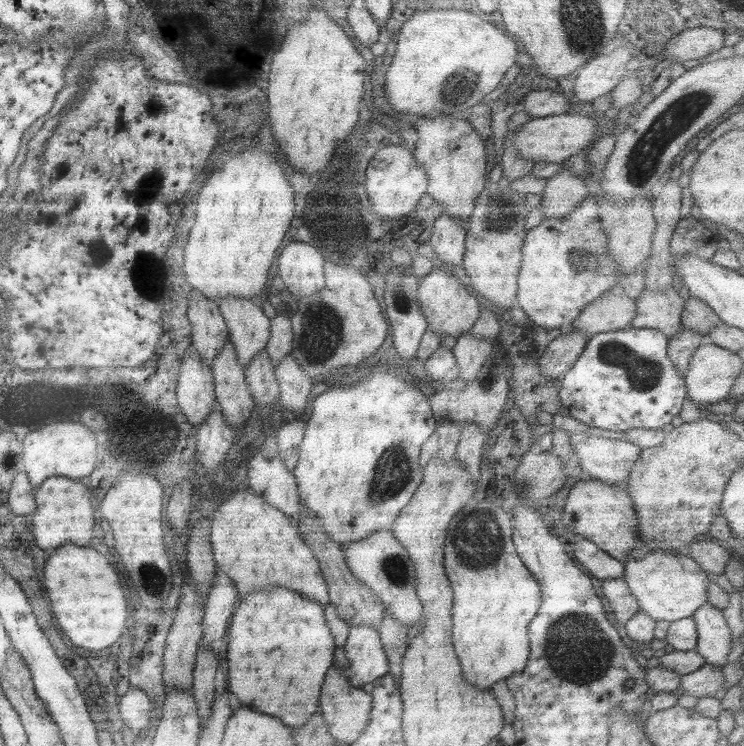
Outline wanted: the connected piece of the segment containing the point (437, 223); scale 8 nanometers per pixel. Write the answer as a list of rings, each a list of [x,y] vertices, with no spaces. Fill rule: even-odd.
[[[447,214],[438,215],[432,226],[428,244],[437,259],[450,270],[460,268],[466,234],[464,226]]]

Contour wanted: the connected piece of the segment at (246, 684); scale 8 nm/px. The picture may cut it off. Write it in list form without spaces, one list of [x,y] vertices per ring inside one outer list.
[[[273,587],[243,594],[227,628],[227,690],[247,708],[273,714],[290,730],[300,728],[315,713],[320,696],[319,686],[325,671],[332,665],[335,644],[323,616],[323,607],[313,599],[303,600],[286,588]]]

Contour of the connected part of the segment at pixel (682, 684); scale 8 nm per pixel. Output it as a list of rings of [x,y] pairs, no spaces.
[[[706,663],[697,670],[680,675],[679,678],[679,690],[696,700],[704,697],[718,697],[721,686],[723,686],[723,673],[720,667]]]

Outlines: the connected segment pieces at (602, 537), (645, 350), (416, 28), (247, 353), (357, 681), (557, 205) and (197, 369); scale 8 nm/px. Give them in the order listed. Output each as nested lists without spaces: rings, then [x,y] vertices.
[[[579,480],[569,488],[562,506],[561,522],[577,538],[593,542],[599,550],[622,563],[631,558],[629,552],[637,547],[637,520],[629,495],[621,488],[599,480]]]
[[[629,327],[623,330],[593,334],[584,344],[578,360],[556,384],[559,404],[565,413],[589,428],[624,432],[631,428],[657,429],[677,416],[686,398],[682,376],[668,360],[668,338],[652,328]]]
[[[417,10],[413,12],[399,28],[399,36],[395,42],[395,54],[384,74],[383,86],[387,100],[393,102],[393,110],[401,110],[403,114],[429,116],[433,114],[454,113],[477,103],[488,92],[491,92],[507,69],[515,62],[517,56],[516,41],[503,32],[499,32],[489,22],[483,22],[471,12],[465,10]]]
[[[227,295],[215,302],[223,317],[228,341],[233,345],[236,358],[243,368],[250,359],[265,348],[269,338],[270,320],[261,311],[258,302]]]
[[[351,625],[342,646],[349,661],[347,683],[367,689],[372,682],[387,673],[387,657],[383,652],[378,632],[371,626]]]
[[[561,170],[546,179],[537,208],[542,209],[545,219],[562,218],[588,194],[583,175]]]
[[[189,345],[180,361],[175,387],[177,408],[191,425],[205,421],[214,403],[214,390],[210,366]]]

